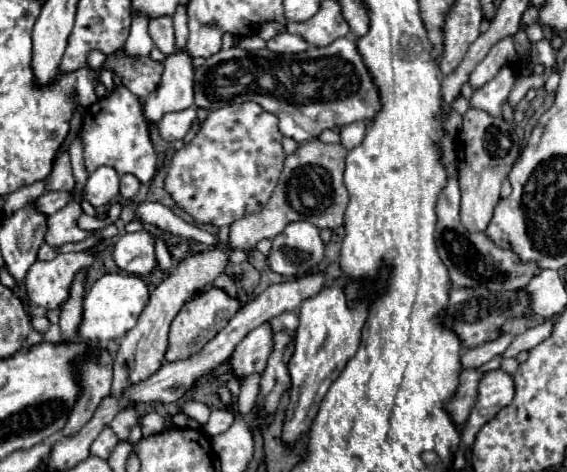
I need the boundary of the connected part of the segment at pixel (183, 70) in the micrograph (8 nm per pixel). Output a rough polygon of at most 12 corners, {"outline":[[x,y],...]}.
{"outline":[[185,51],[165,59],[163,79],[143,107],[157,125],[193,105],[193,65]]}

